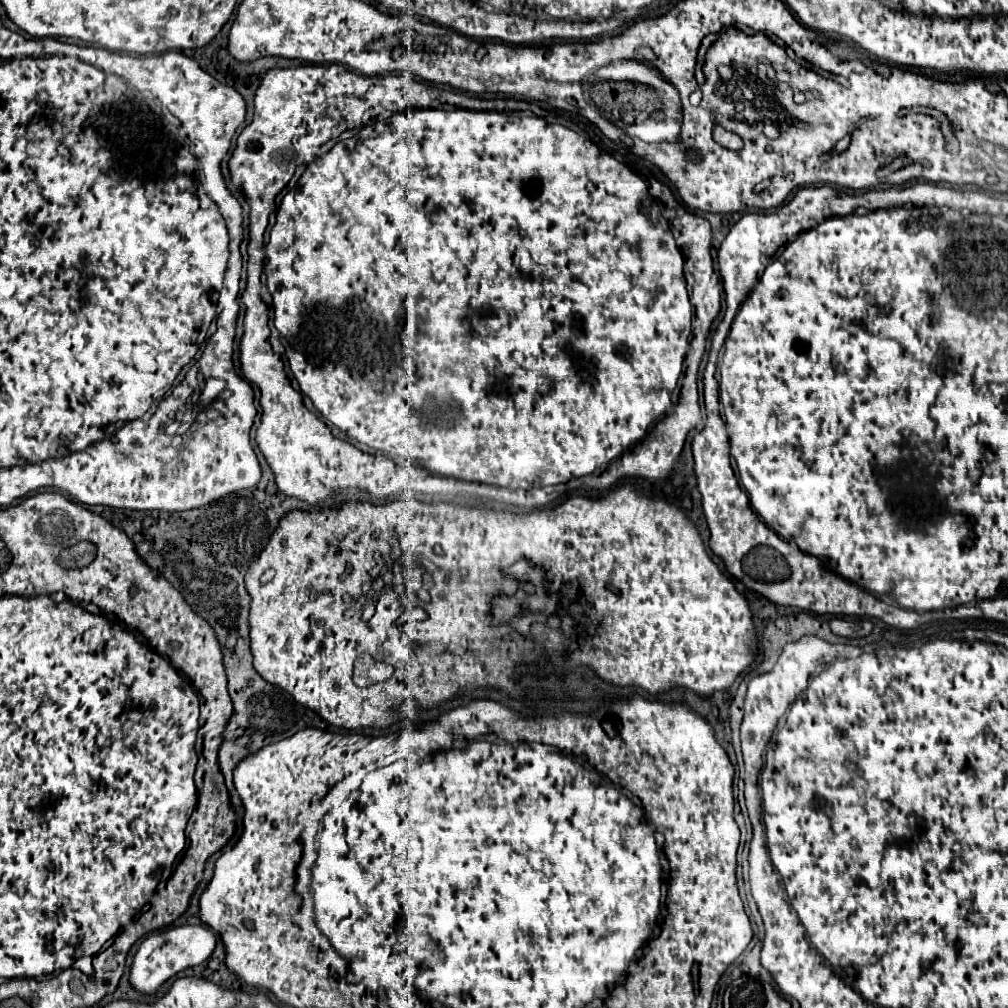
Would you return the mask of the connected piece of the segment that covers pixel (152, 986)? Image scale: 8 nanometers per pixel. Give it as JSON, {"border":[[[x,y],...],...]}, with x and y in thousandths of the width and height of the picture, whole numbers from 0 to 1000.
{"border":[[[173,919],[161,923],[159,927],[149,927],[137,940],[131,960],[129,960],[129,976],[139,986],[155,986],[159,978],[175,968],[177,964],[200,956],[214,940],[214,927],[204,919]]]}

